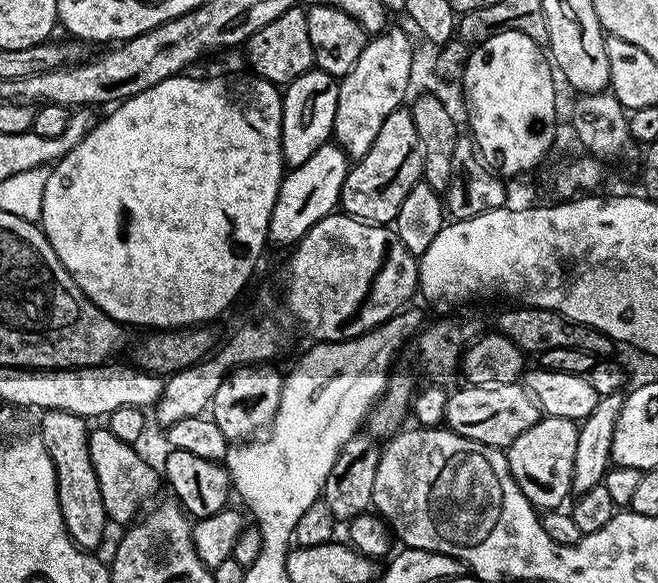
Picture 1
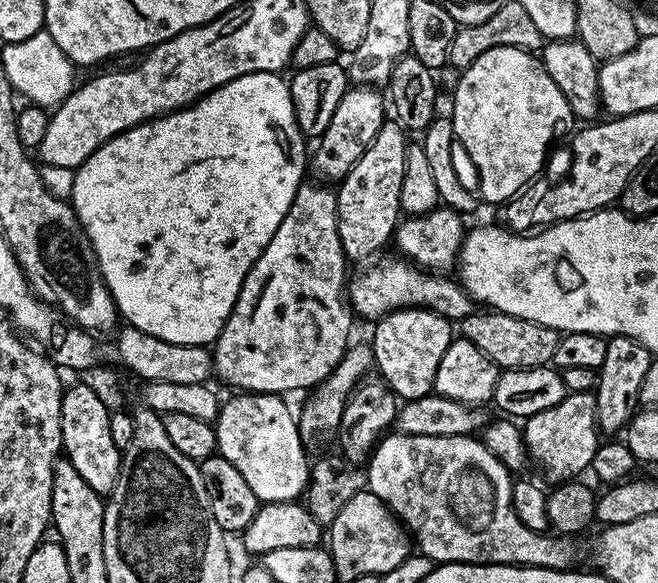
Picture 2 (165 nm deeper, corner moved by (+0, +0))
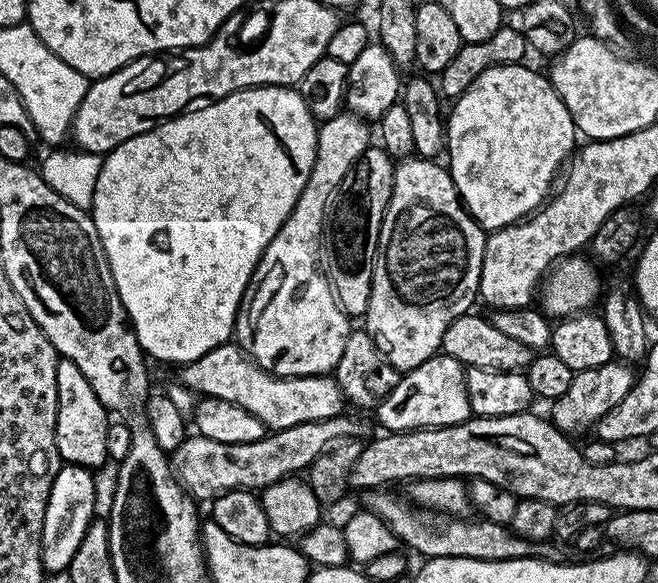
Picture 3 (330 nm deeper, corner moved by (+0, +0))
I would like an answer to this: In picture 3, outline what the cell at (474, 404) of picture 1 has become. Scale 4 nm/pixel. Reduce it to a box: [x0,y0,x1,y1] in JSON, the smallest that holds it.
[171,415,368,502]

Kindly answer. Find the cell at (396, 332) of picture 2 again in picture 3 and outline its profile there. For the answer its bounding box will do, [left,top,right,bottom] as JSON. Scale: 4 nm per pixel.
[362,158,485,374]

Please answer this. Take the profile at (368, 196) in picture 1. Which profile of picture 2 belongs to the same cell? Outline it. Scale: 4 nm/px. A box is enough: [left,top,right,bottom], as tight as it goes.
[335,122,409,261]

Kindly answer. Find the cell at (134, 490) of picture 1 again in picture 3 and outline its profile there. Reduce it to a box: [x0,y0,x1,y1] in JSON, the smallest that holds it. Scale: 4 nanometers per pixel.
[56,358,110,470]

